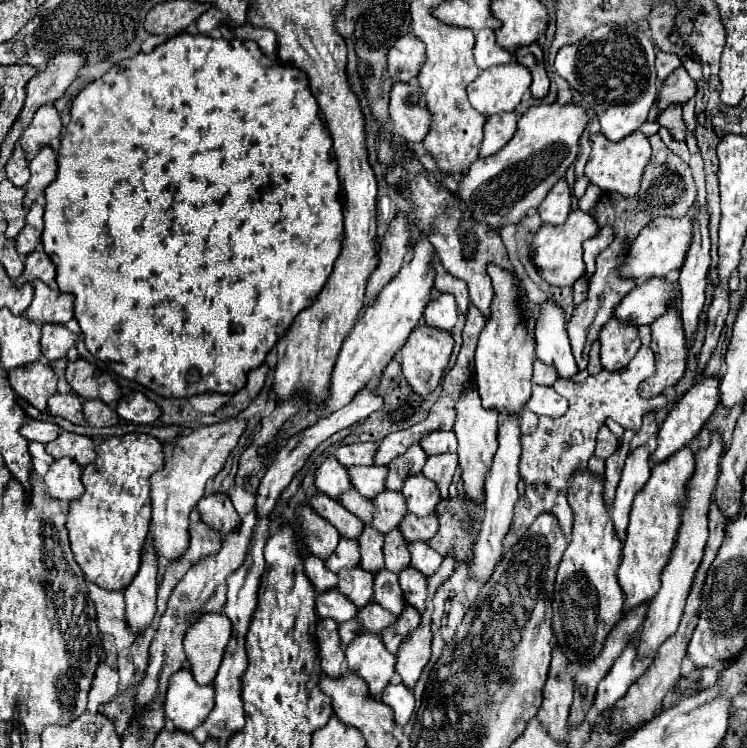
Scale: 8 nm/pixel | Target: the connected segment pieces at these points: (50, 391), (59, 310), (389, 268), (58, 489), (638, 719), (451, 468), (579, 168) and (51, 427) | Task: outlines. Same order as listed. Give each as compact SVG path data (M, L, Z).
M37 360L9 372L9 384L17 396L25 398L37 410L47 408L47 400L57 394L57 378L45 360Z
M31 282L35 288L33 302L25 310L25 316L37 324L57 322L67 324L73 318L73 294L63 294L45 282Z
M399 214L395 220L391 220L381 240L379 264L377 264L377 270L371 274L365 288L365 306L375 302L379 290L399 274L407 250L409 250L409 228L407 228L405 216Z
M59 458L55 460L47 474L45 474L45 486L51 498L55 500L77 500L83 496L83 484L81 484L81 468L73 458Z
M713 502L711 504L711 510L709 510L709 540L705 544L705 556L697 568L697 574L695 574L695 580L693 580L693 588L691 588L691 594L687 598L687 604L685 604L685 610L683 610L683 618L681 618L681 624L679 624L679 630L667 638L667 642L663 642L663 646L659 648L659 654L655 656L651 668L635 682L629 686L627 694L613 706L611 710L611 730L617 732L617 730L633 730L637 728L639 724L651 720L655 716L655 712L659 710L661 706L661 700L663 696L667 694L667 690L681 678L681 662L685 658L685 650L687 650L687 644L689 644L689 638L697 626L697 618L699 618L699 610L701 610L701 596L703 596L703 582L707 578L707 570L711 566L711 562L715 560L715 554L723 542L723 536L725 536L725 524L727 520L723 518L721 510L717 508L717 504Z
M439 454L429 456L423 466L423 476L431 478L435 484L439 484L441 498L449 498L449 484L453 480L453 474L457 470L457 454Z
M585 130L580 138L580 156L579 160L575 162L575 176L583 176L583 168L589 159L591 147L589 144L590 132Z
M25 418L23 422L23 428L19 428L21 436L27 438L29 442L41 442L41 444L47 444L51 440L55 440L61 432L61 428L57 424L51 424L51 422L41 422L41 420L33 420L33 418Z

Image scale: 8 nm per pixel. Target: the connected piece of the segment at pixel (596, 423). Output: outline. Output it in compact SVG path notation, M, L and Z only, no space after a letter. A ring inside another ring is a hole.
M641 346L635 358L621 372L601 370L599 374L589 376L581 384L575 384L563 378L559 378L553 384L553 388L563 398L567 398L569 410L561 418L539 418L537 430L529 436L523 436L523 454L521 454L519 468L521 468L521 478L527 484L527 492L515 504L515 516L513 516L511 528L503 538L503 552L515 546L515 542L527 532L531 522L543 512L553 514L559 520L559 526L565 538L567 540L571 538L573 512L567 504L567 484L571 480L571 474L577 468L587 468L587 462L595 450L595 436L599 428L605 424L605 418L613 418L623 428L639 430L641 420L649 410L665 410L667 406L665 394L659 394L649 400L643 400L639 396L639 384L653 374L655 374L653 350L647 346Z

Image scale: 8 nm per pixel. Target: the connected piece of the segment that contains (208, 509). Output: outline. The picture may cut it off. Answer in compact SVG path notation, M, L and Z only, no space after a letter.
M211 494L199 500L197 510L201 520L207 522L215 532L229 534L239 524L239 516L231 504L231 500L223 494Z

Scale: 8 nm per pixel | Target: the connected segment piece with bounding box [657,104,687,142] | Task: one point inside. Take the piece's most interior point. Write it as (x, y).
(671, 118)

